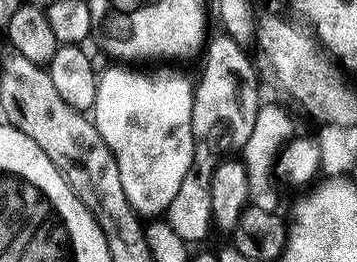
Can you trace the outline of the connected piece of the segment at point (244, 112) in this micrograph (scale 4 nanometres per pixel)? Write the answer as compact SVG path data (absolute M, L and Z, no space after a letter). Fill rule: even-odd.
M219 35L207 42L204 57L204 74L195 86L194 111L192 112L192 130L196 154L190 163L190 171L182 178L182 187L178 187L166 219L178 235L189 243L200 241L213 228L212 208L210 207L210 187L218 159L223 158L231 149L239 150L246 143L247 128L254 123L258 100L256 101L256 73L252 63L243 53L241 42L227 35Z

